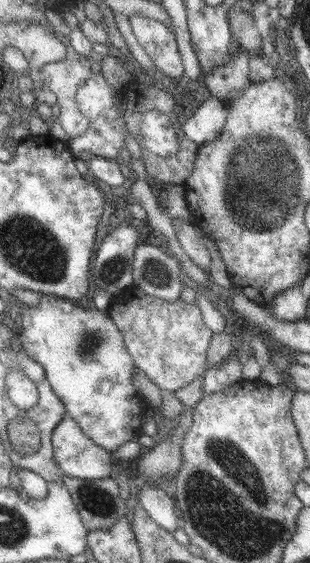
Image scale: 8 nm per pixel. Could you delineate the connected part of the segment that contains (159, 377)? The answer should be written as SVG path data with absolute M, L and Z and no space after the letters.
M134 284L113 297L108 311L122 330L136 365L165 392L184 388L208 371L208 345L213 332L204 323L202 309L192 302L192 297L180 299L178 302L165 301L147 295L146 291Z

